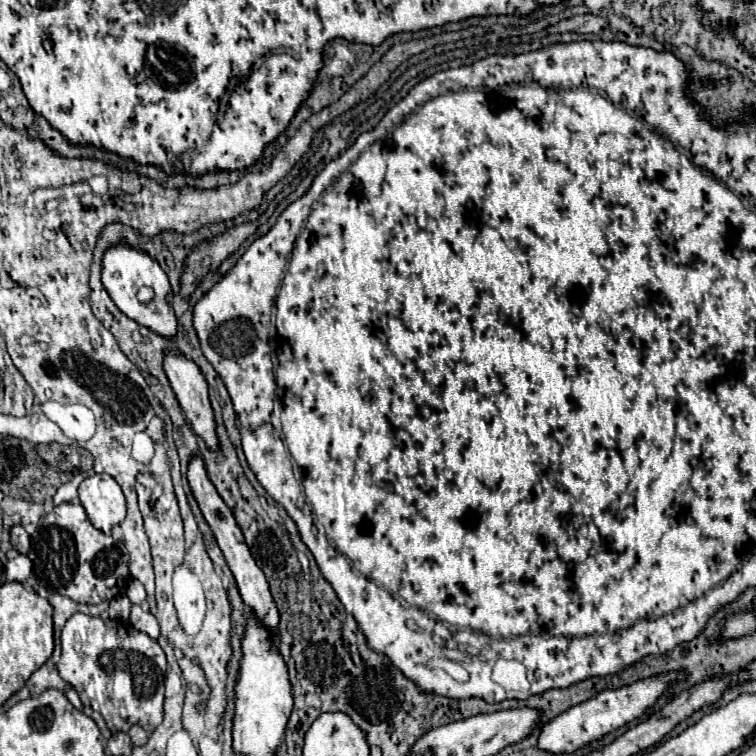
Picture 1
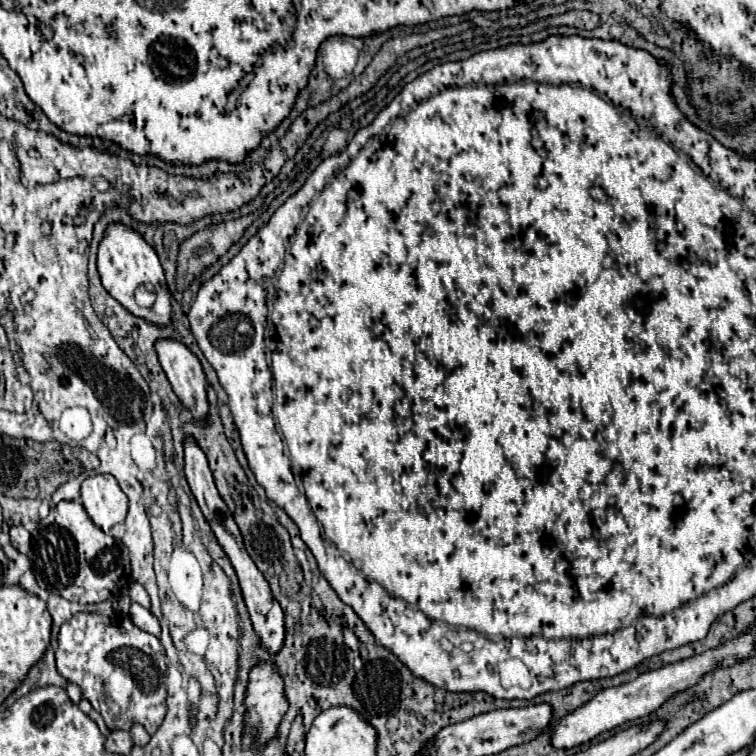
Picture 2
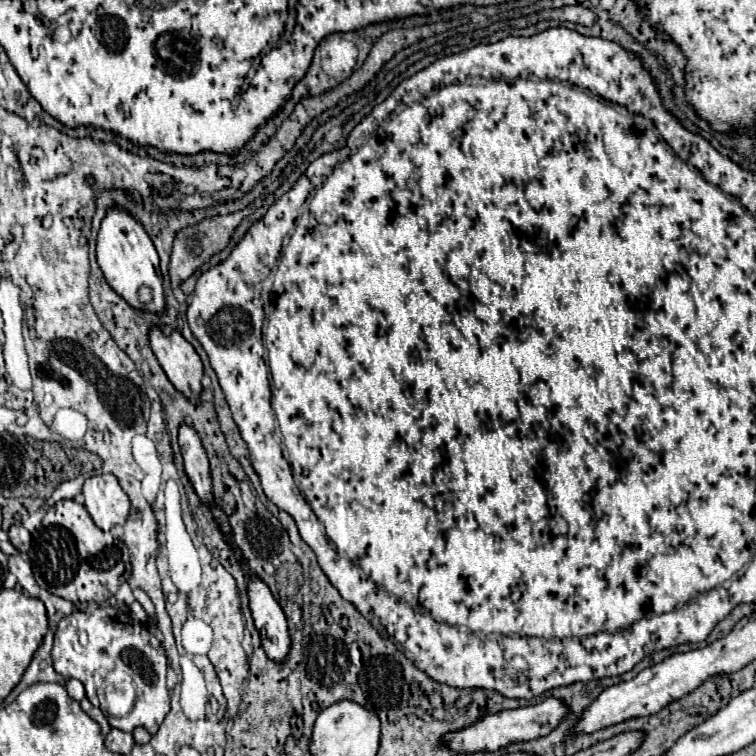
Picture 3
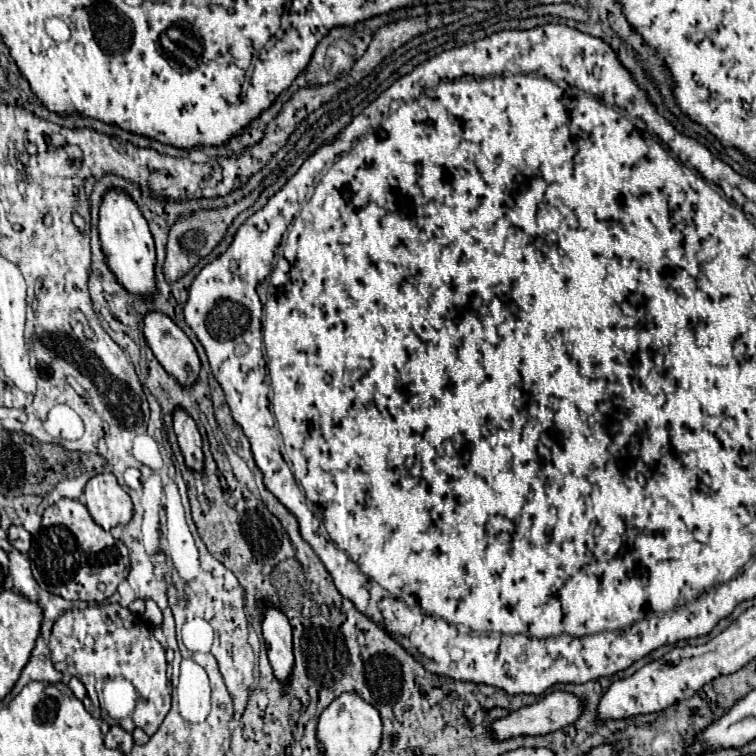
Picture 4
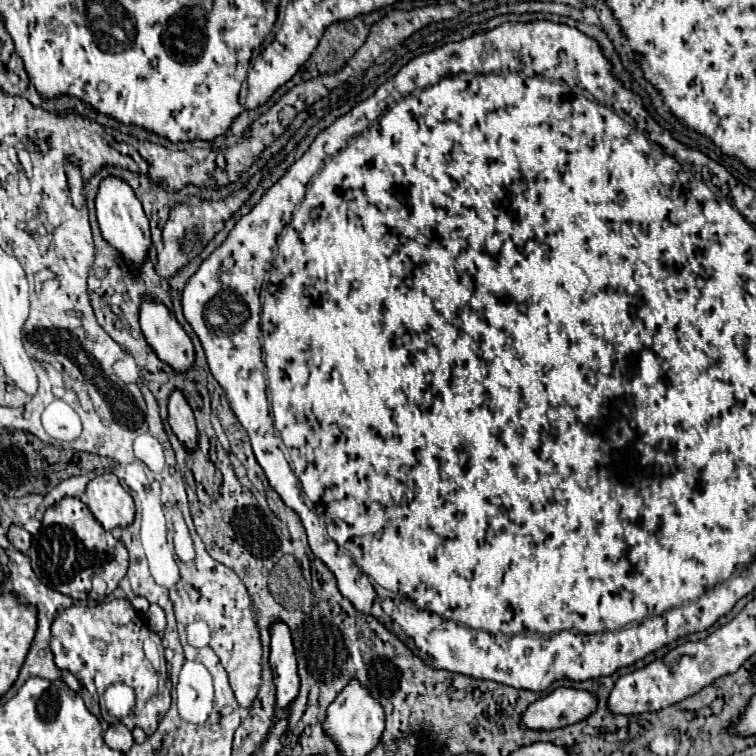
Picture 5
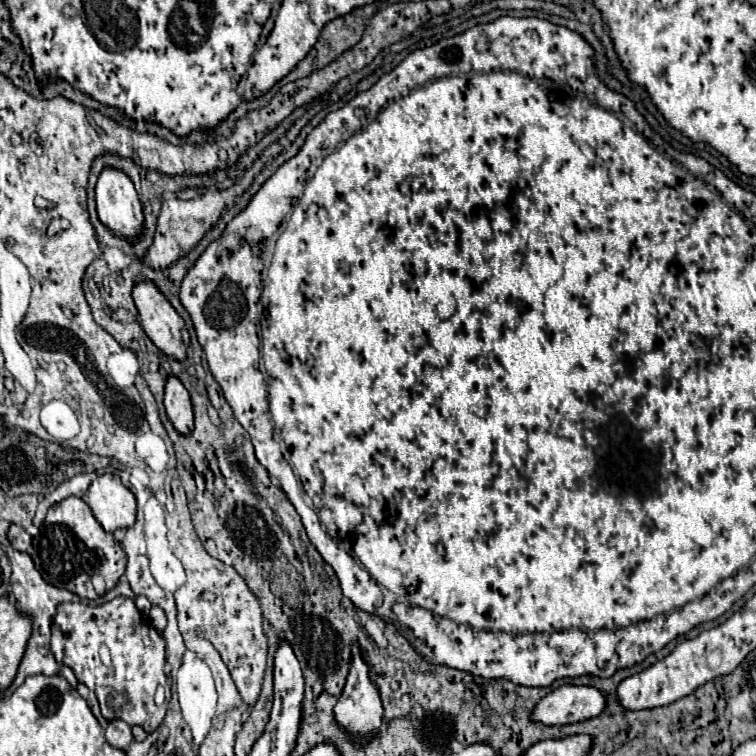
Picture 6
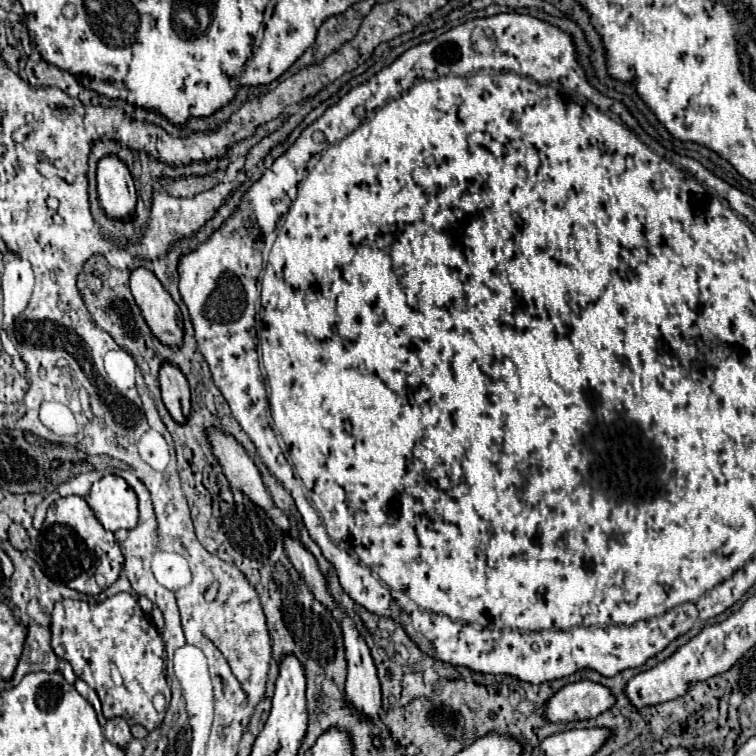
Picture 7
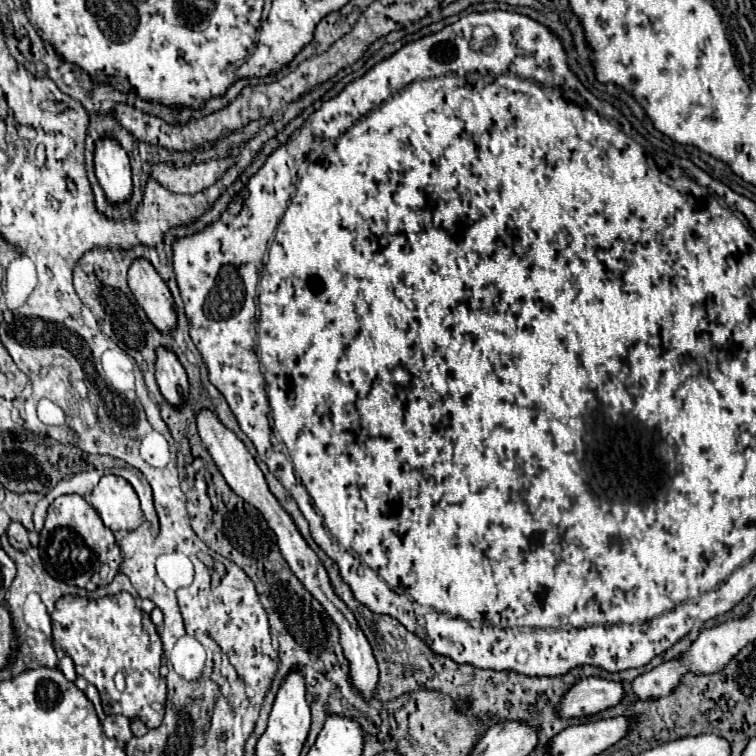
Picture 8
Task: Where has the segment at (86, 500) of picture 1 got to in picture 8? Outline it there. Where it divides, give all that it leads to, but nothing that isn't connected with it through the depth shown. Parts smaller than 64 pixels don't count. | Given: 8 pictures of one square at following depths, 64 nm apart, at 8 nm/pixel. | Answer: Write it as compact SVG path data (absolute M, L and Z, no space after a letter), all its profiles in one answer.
M102 476L88 502L96 508L104 526L110 530L136 530L144 522L140 500L132 484L122 476Z

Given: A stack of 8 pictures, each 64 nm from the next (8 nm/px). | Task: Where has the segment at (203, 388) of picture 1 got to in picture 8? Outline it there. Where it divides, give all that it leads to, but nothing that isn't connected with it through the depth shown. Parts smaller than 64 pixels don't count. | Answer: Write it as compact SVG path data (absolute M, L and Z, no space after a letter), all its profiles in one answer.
M136 258L128 268L128 286L136 296L138 304L144 308L152 324L160 328L160 332L168 332L168 328L176 326L176 310L172 294L166 282L160 278L156 268L144 260Z

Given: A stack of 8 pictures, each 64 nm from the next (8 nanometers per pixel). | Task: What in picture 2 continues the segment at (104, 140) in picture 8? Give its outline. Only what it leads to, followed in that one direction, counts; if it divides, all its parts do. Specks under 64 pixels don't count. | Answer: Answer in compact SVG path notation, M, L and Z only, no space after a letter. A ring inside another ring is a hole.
M114 222L114 224L108 224L106 226L106 232L104 232L104 238L98 246L98 272L102 276L102 284L104 288L126 308L130 310L134 316L140 316L144 320L150 320L158 326L166 326L170 322L170 316L172 316L172 306L170 306L170 292L168 292L168 286L166 286L166 278L164 278L164 270L160 266L160 260L154 252L154 248L142 238L140 232L128 228L126 224L120 224L120 222ZM140 284L154 284L156 288L156 302L148 308L142 308L136 304L134 300L134 290L140 286Z

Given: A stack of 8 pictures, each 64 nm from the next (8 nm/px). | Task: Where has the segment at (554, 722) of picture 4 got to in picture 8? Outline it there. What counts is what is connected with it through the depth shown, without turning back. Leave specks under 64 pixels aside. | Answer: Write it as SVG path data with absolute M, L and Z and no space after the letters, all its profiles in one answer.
M590 676L590 678L576 682L570 688L570 692L558 704L558 712L560 716L572 716L572 718L598 714L622 702L624 694L626 692L624 692L622 682Z

